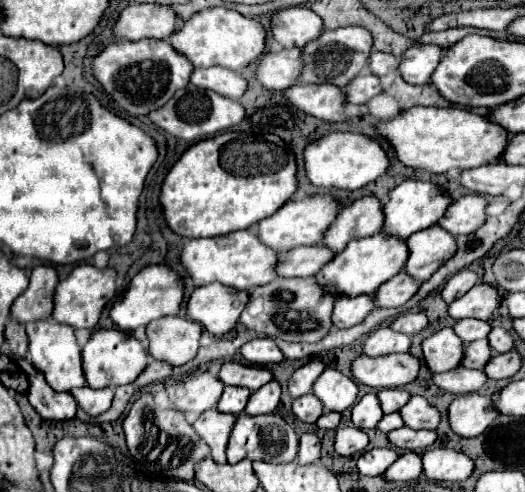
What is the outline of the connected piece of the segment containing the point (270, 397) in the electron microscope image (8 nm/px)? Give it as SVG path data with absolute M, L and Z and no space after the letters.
M272 380L268 384L264 384L260 390L256 390L254 394L250 394L250 400L244 408L244 412L248 416L258 416L258 414L270 414L276 410L278 402L282 396L282 388L278 384L278 380Z

